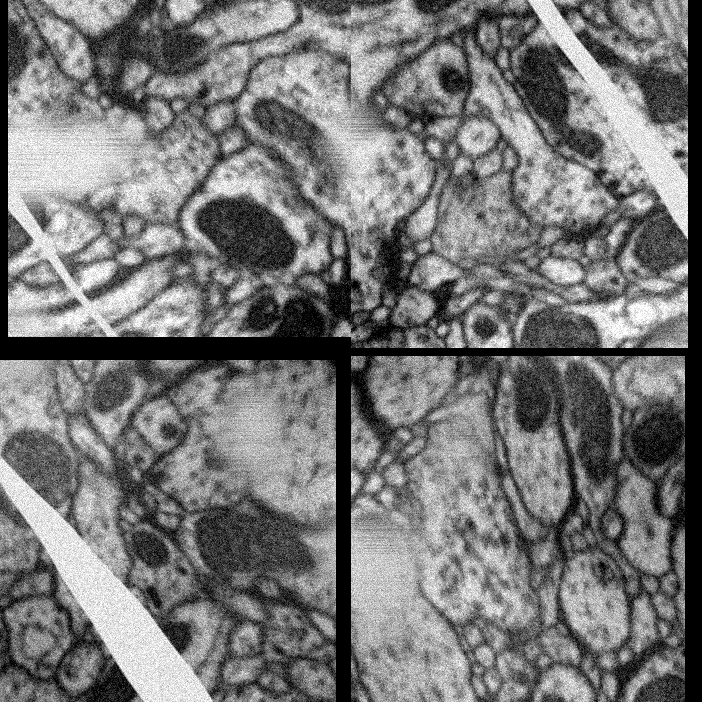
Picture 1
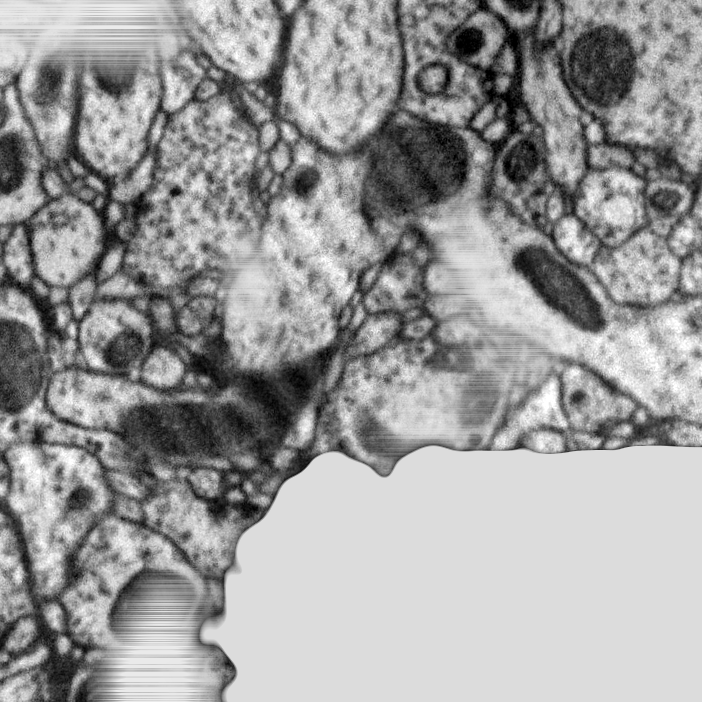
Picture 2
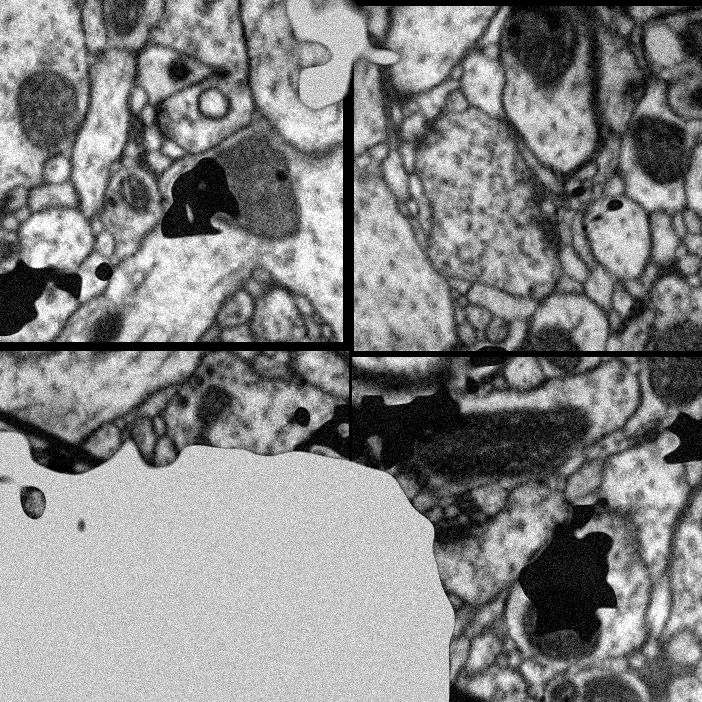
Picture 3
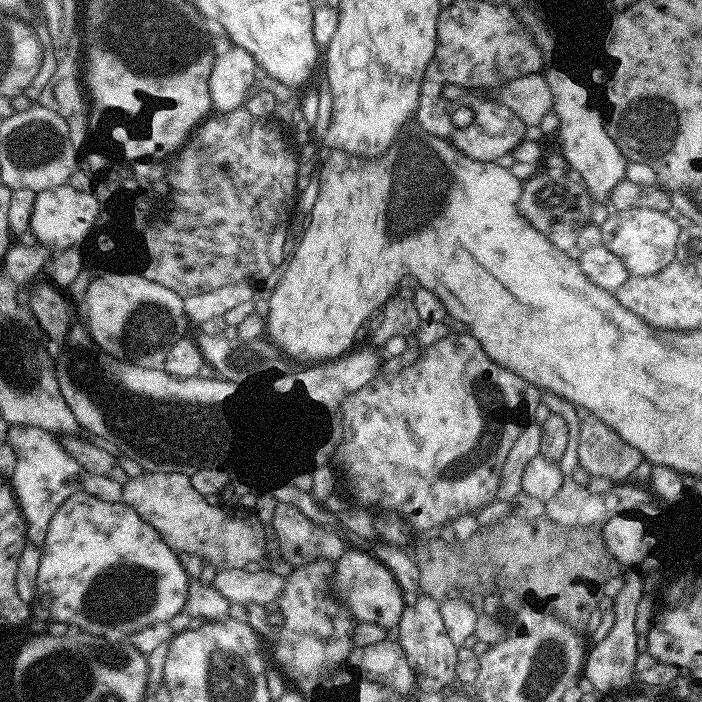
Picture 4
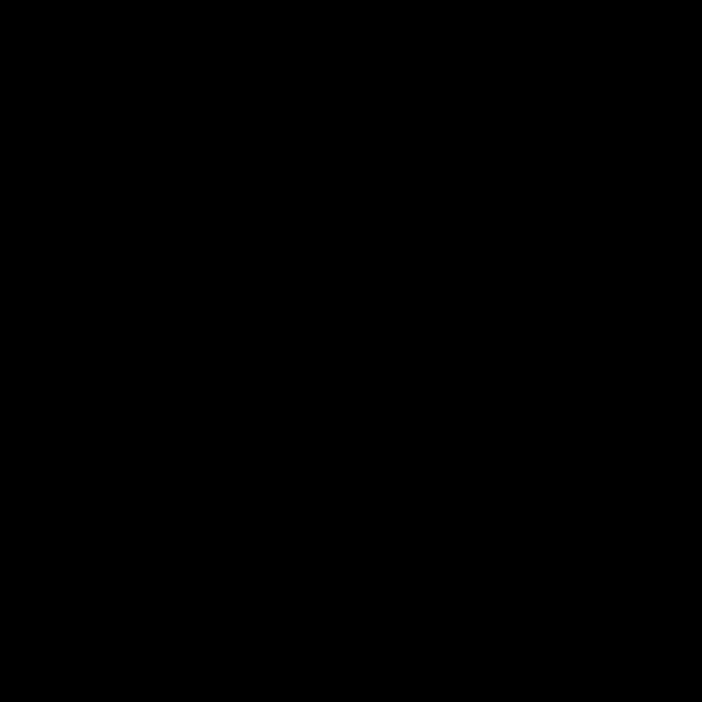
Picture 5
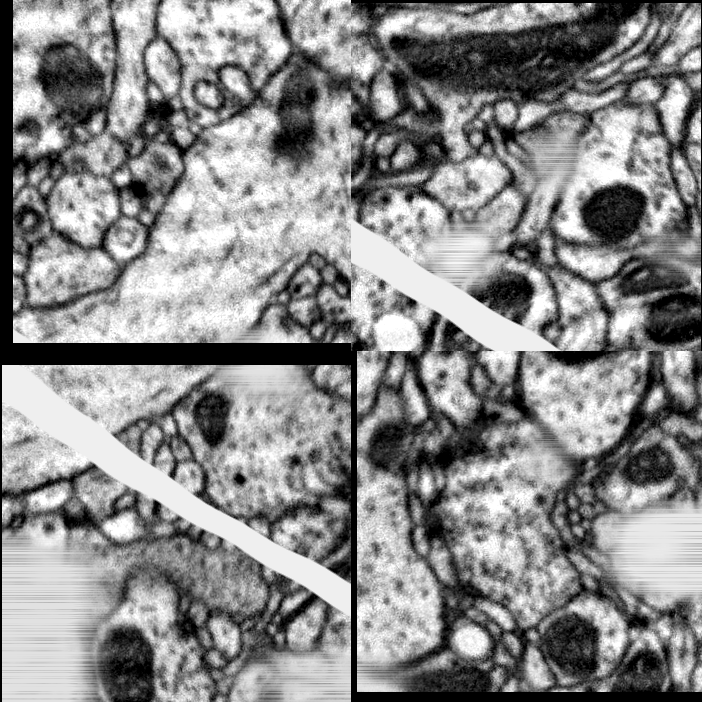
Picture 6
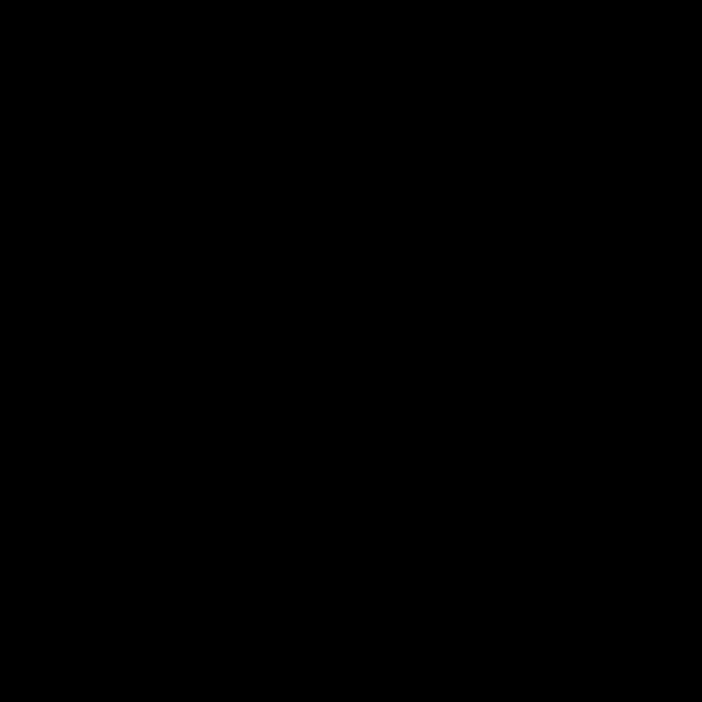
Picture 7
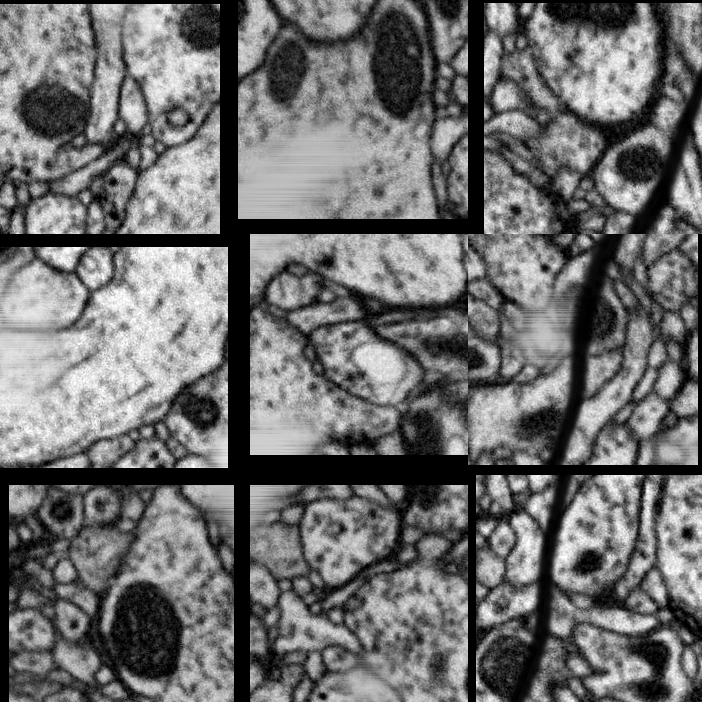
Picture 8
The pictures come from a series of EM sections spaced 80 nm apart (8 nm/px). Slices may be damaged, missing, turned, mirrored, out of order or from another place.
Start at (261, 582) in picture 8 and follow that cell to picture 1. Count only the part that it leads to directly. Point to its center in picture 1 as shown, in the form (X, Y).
(566, 272)

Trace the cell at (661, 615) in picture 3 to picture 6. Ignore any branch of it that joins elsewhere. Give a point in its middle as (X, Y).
(683, 181)

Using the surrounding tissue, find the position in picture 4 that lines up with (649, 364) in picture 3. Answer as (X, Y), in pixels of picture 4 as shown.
(45, 352)

